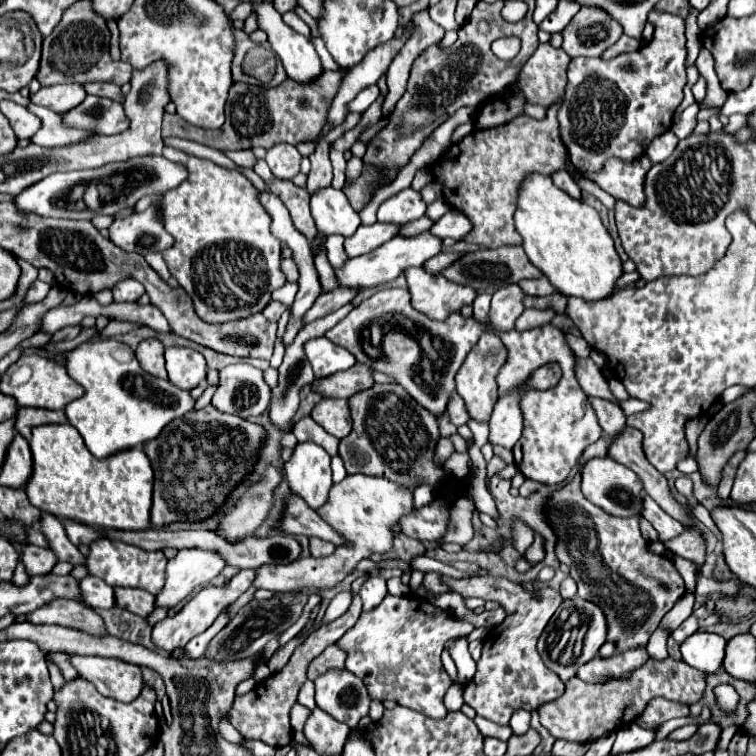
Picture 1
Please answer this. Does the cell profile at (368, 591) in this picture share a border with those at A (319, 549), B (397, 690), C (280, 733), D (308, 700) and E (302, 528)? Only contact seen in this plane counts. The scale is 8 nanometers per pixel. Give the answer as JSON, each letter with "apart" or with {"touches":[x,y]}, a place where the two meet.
{"A":"apart","B":{"touches":[375,606]},"C":{"touches":[361,601]},"D":"apart","E":"apart"}

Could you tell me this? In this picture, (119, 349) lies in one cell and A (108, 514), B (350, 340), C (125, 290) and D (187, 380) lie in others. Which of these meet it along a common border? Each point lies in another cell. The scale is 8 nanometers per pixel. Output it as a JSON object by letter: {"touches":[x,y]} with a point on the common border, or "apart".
{"A":{"touches":[91,452]},"B":"apart","C":"apart","D":{"touches":[177,387]}}

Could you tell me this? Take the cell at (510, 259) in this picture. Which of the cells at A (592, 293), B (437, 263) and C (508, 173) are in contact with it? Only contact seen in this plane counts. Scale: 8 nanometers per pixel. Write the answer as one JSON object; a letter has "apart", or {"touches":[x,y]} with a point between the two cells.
{"A":{"touches":[531,262]},"B":{"touches":[452,262]},"C":{"touches":[501,246]}}

